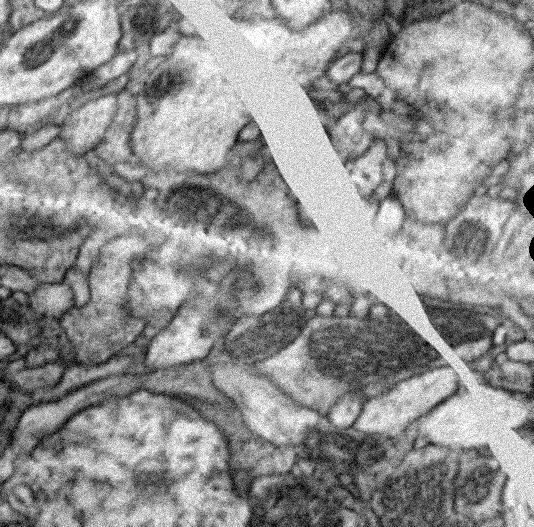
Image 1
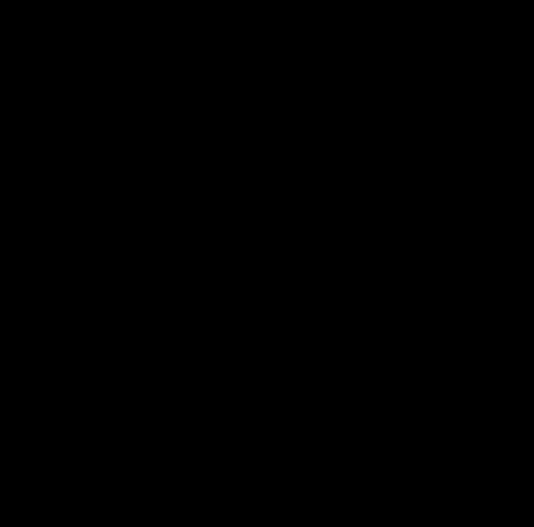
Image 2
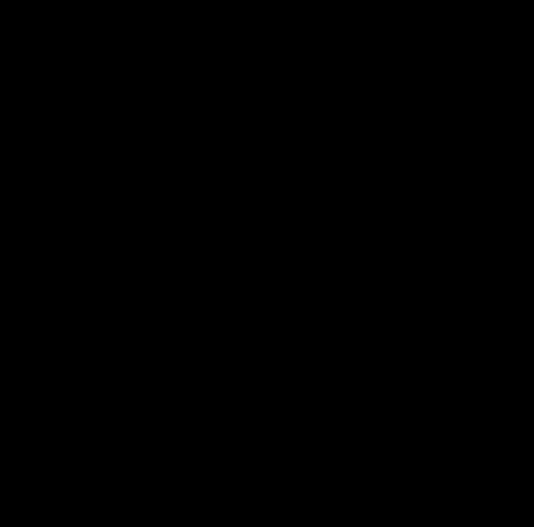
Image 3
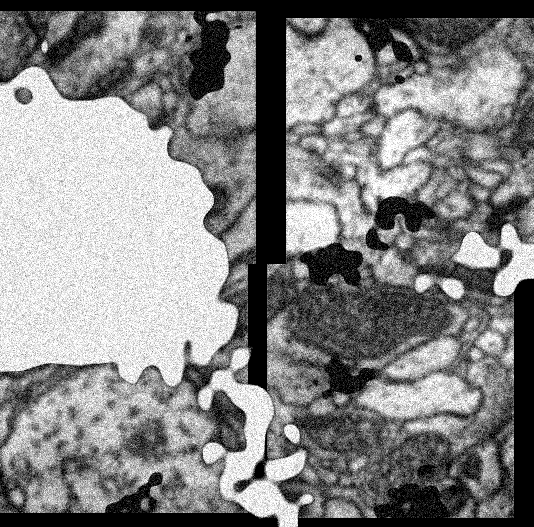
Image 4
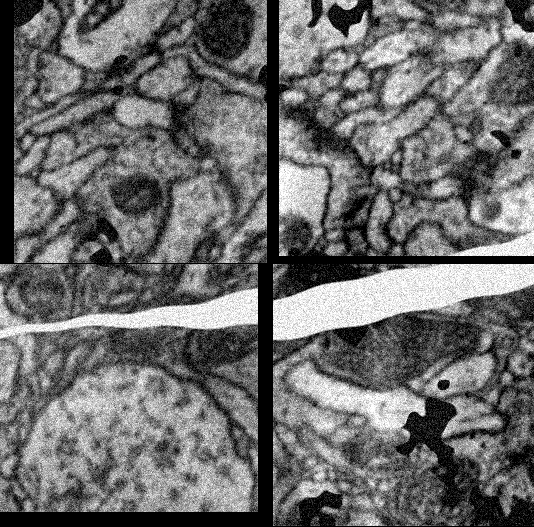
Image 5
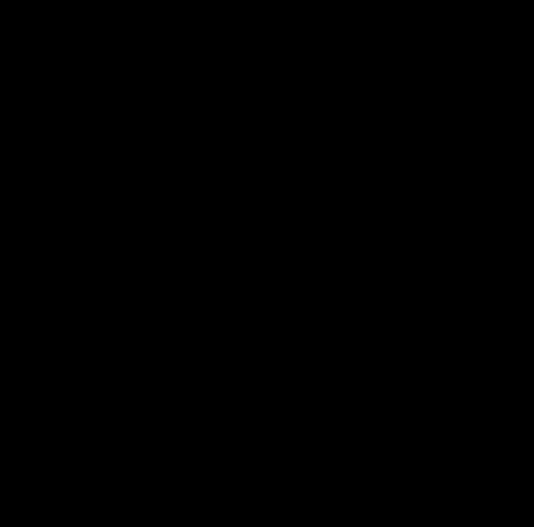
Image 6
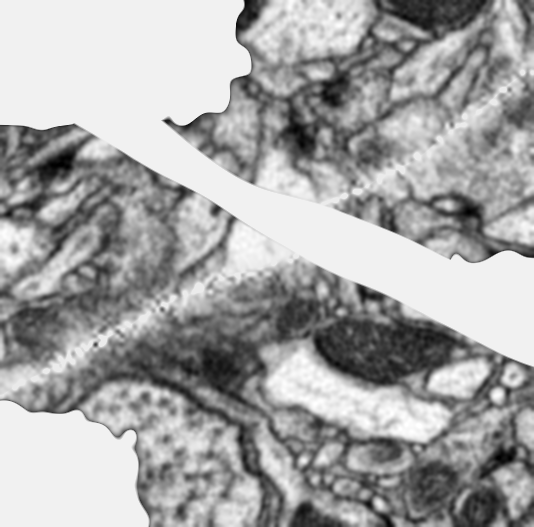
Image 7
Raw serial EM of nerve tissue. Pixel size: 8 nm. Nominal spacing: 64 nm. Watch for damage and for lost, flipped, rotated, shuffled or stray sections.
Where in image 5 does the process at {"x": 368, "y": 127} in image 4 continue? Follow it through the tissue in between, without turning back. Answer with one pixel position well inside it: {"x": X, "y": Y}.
{"x": 358, "y": 81}

